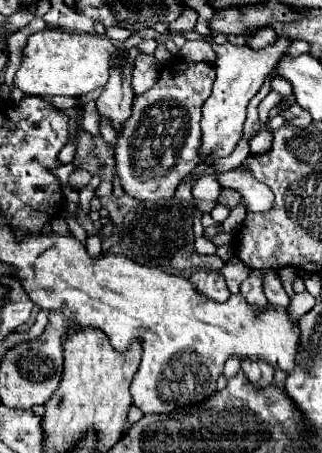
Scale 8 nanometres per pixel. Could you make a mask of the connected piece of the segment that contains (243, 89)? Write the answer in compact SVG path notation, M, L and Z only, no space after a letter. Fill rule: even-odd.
M279 36L271 48L263 48L263 52L251 52L247 46L235 46L231 42L215 44L213 40L207 40L215 54L215 66L217 66L217 78L213 82L213 92L203 104L203 118L201 118L201 132L203 132L203 146L201 146L201 160L213 162L219 156L229 156L241 136L243 136L243 122L247 116L247 104L249 100L259 92L263 82L273 74L275 60L283 56L283 52L289 50L291 40Z

